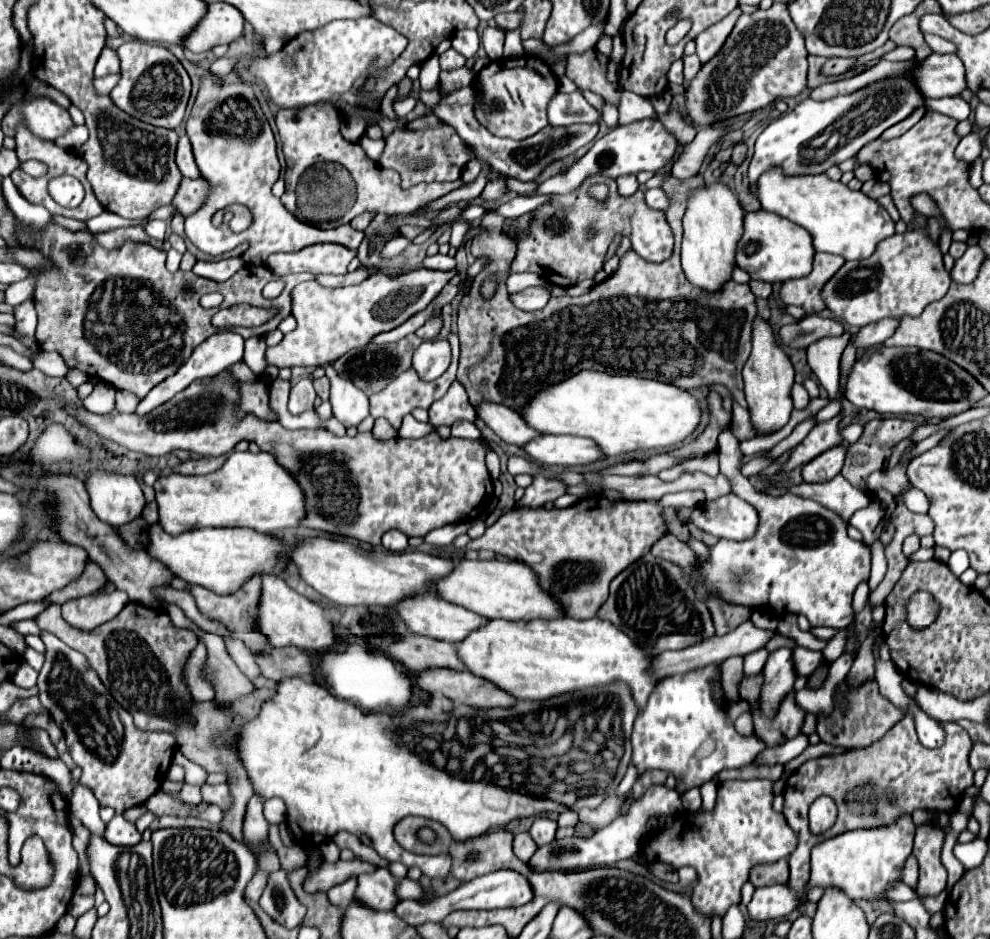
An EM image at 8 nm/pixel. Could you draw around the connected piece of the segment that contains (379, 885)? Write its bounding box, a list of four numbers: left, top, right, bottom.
[356,868,396,912]

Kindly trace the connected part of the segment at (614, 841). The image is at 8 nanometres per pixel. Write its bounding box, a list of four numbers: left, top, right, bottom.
[528,784,682,870]

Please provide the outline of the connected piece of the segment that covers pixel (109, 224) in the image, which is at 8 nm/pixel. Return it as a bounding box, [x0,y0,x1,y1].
[87,210,142,233]

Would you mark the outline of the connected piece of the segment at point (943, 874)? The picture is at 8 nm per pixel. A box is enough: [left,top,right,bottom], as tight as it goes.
[914,822,948,896]

